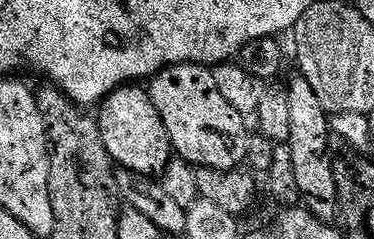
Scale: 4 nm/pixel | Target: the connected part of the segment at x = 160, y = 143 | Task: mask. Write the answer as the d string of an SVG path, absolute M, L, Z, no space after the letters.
M145 86L118 87L108 98L102 100L96 118L104 149L119 168L153 177L162 175L172 158L172 148L168 129L164 129L164 121L156 105L152 105L149 90Z

